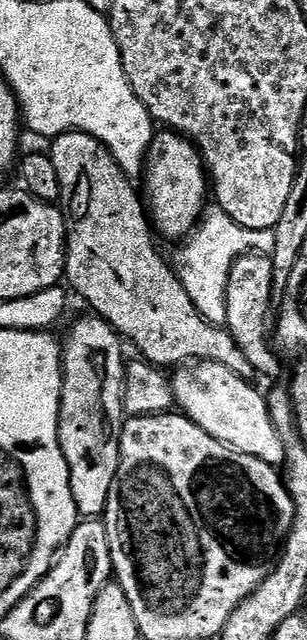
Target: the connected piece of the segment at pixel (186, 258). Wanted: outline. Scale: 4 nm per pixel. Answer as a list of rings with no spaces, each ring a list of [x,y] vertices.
[[[214,208],[205,215],[204,221],[185,242],[186,247],[179,252],[176,261],[178,279],[184,284],[192,304],[196,304],[196,308],[209,322],[225,323],[228,276],[232,272],[232,264],[244,254],[273,251],[274,235],[270,232],[245,230],[222,210]]]

